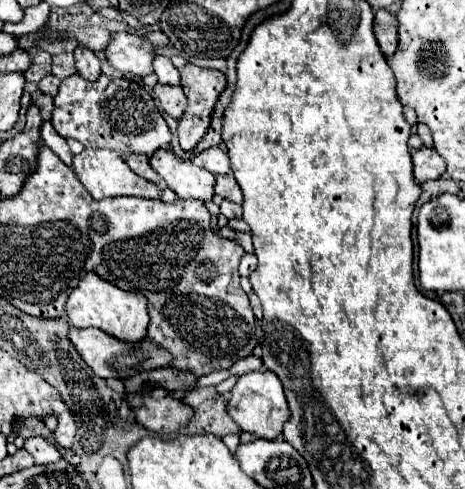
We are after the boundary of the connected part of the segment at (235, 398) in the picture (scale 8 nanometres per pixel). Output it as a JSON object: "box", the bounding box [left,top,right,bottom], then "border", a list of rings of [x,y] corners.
{"box":[227,370,289,440],"border":[[[257,370],[239,376],[237,384],[231,390],[231,400],[227,402],[227,414],[239,424],[241,430],[251,432],[257,438],[275,440],[289,418],[289,408],[279,378],[269,370]]]}

